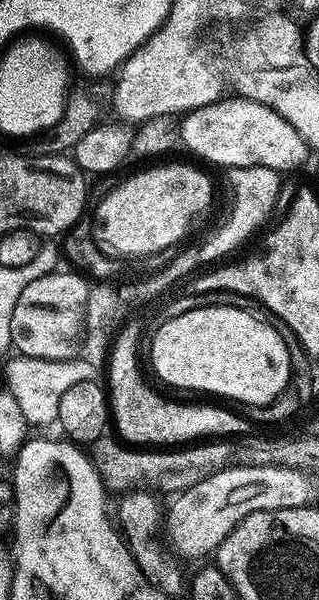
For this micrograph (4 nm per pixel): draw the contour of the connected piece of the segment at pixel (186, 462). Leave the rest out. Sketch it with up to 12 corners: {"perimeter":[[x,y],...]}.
{"perimeter":[[105,434],[88,454],[109,491],[179,494],[231,465],[228,440],[133,448]]}

